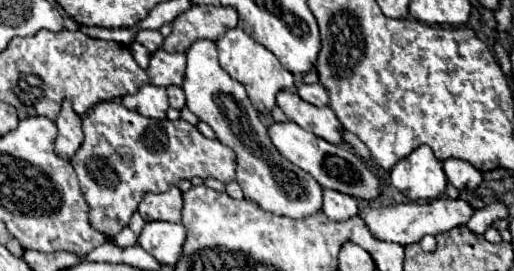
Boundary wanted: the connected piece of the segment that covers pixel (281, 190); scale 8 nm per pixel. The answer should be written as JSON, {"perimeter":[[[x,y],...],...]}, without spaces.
{"perimeter":[[[196,40],[186,52],[186,76],[184,76],[184,94],[186,106],[212,130],[218,140],[230,146],[238,156],[236,182],[244,190],[244,198],[254,200],[262,210],[288,216],[288,218],[306,218],[322,210],[322,186],[314,180],[312,174],[288,162],[272,146],[266,124],[258,118],[258,110],[252,106],[244,86],[230,78],[226,70],[218,64],[216,44],[212,40]]]}

